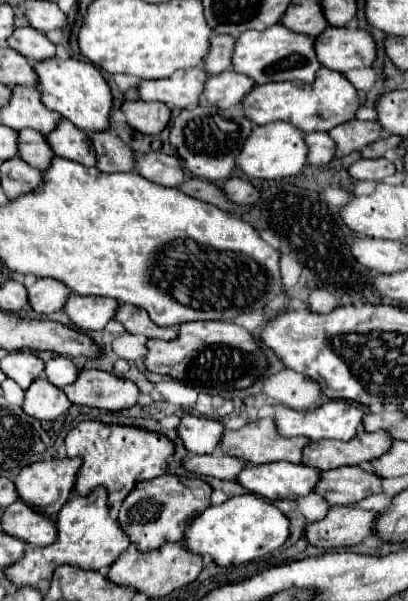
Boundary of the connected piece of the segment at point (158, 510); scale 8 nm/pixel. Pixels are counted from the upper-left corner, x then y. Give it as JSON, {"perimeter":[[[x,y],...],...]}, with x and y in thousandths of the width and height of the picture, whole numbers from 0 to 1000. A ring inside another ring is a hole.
{"perimeter":[[[397,790],[368,800],[338,804],[319,824],[299,834],[289,870],[338,907],[338,917],[358,920],[387,913],[397,897],[407,900],[441,900],[466,877],[466,867],[480,864],[510,840],[520,827],[520,810],[485,794],[436,794],[436,790]]]}

